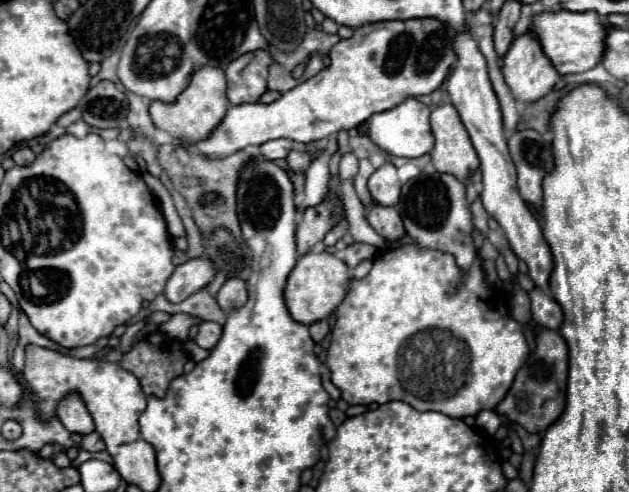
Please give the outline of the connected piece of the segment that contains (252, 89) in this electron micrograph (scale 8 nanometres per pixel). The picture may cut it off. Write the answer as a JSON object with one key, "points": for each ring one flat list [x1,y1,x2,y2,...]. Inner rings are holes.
{"points":[[256,50,238,56,226,68,228,90,226,96,232,104,244,102,258,102,260,96,266,92,266,78,268,66,272,58,266,50]]}

